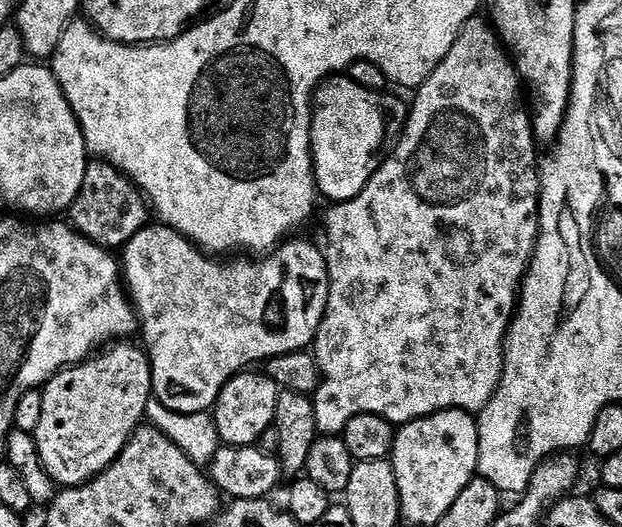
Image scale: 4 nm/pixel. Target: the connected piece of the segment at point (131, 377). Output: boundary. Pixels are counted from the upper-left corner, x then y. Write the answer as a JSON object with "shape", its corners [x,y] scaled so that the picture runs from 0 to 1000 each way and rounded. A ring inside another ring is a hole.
{"shape":[[[180,649],[166,664],[156,666],[153,672],[141,677],[129,691],[117,691],[113,698],[98,698],[88,713],[69,731],[68,750],[64,753],[64,791],[55,814],[58,829],[58,844],[61,846],[61,861],[71,890],[80,899],[80,907],[92,920],[106,926],[121,926],[125,918],[140,918],[141,913],[150,911],[159,896],[167,896],[180,879],[190,869],[190,861],[206,844],[206,835],[212,829],[212,822],[220,812],[227,810],[230,793],[241,774],[241,761],[246,757],[244,750],[244,698],[238,691],[238,677],[230,658],[206,653],[212,649]]]}

